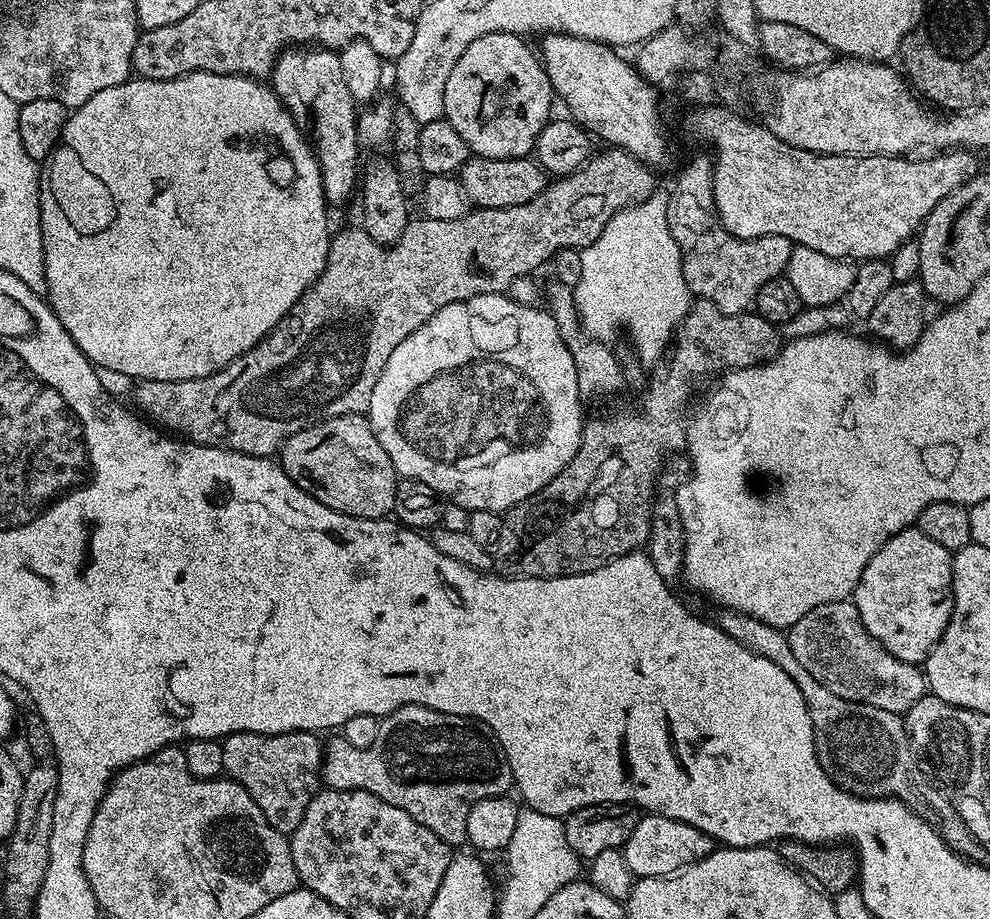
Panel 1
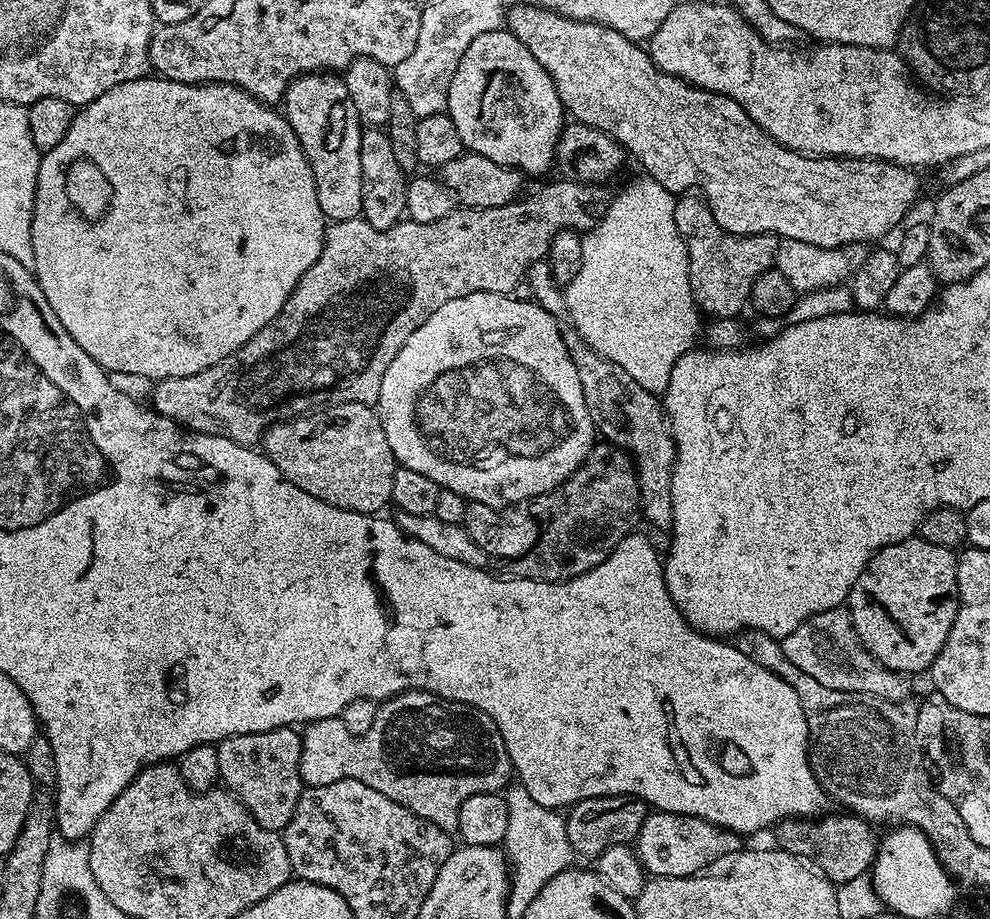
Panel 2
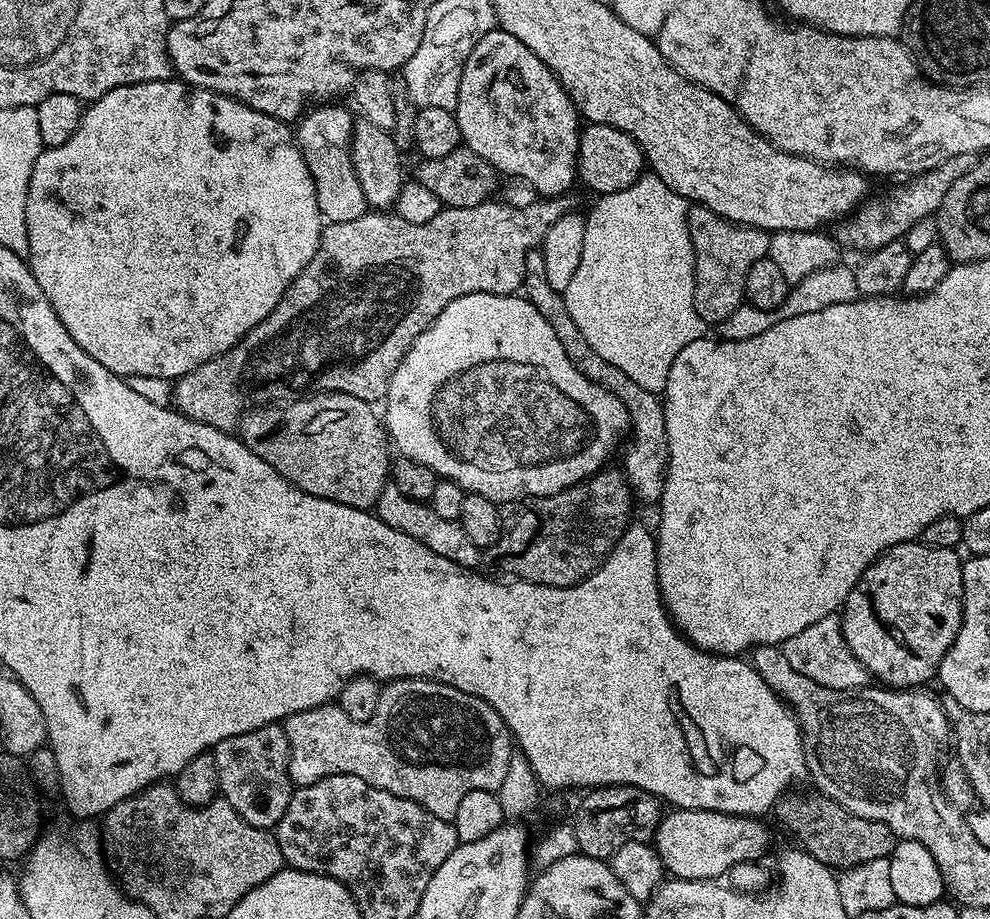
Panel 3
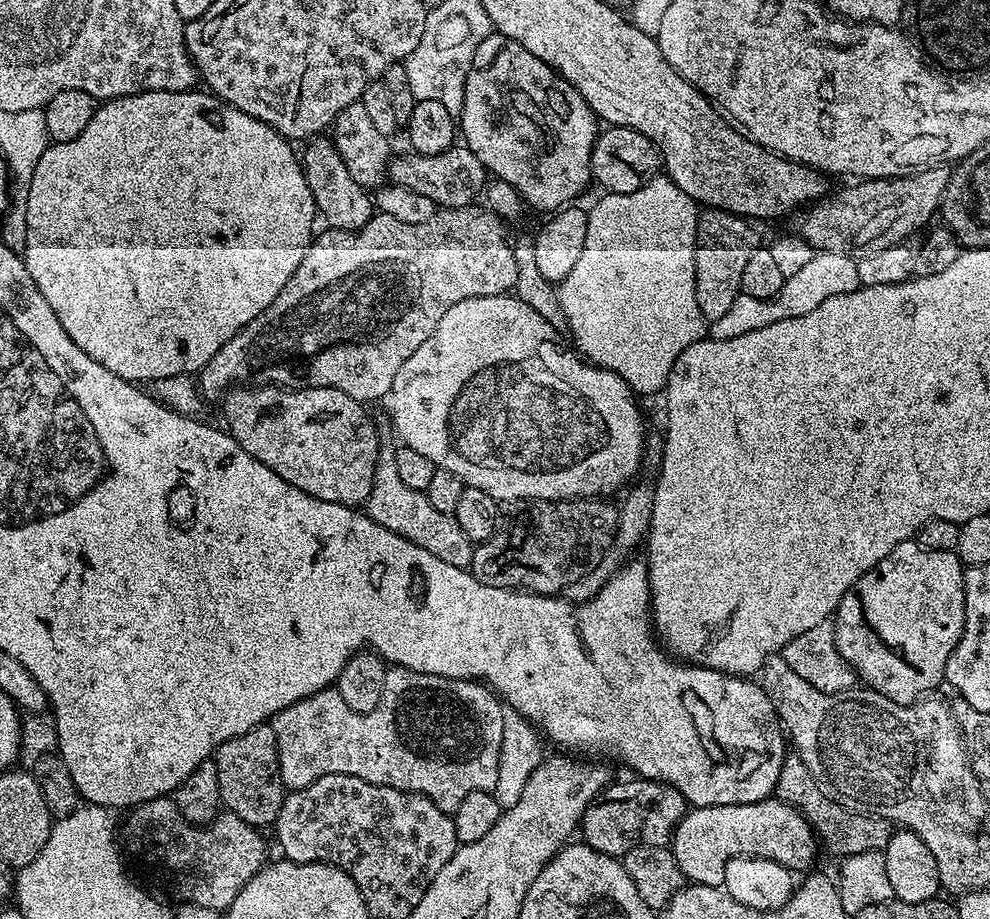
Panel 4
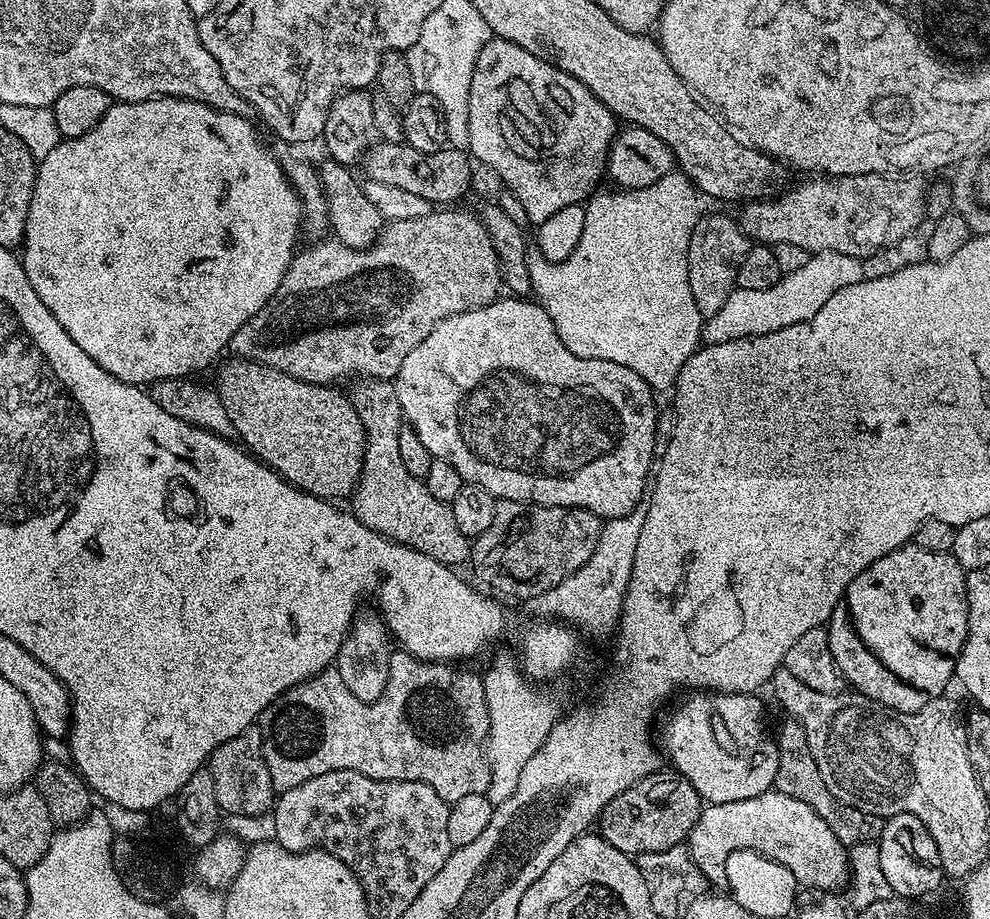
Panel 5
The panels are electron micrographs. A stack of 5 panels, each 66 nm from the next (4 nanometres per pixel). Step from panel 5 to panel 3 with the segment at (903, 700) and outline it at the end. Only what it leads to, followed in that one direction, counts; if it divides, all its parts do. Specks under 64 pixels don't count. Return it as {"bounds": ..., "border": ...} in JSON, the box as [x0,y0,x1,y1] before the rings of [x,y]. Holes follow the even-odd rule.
{"bounds":[838,586,938,690],"border":[[[858,586],[850,590],[838,615],[842,636],[846,638],[846,646],[850,646],[854,658],[858,658],[862,666],[866,666],[873,681],[893,690],[916,690],[924,686],[931,676],[933,679],[937,675],[938,665],[935,662],[928,660],[928,656],[914,654],[914,650],[910,650],[910,646],[878,618],[867,587]]]}

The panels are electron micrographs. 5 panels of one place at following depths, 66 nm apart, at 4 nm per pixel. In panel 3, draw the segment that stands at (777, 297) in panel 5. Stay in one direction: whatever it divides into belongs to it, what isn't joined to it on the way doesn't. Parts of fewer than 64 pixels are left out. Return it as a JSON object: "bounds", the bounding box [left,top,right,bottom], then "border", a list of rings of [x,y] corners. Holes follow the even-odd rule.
{"bounds":[718,262,860,340],"border":[[[837,262],[828,268],[810,274],[810,278],[802,278],[802,282],[791,285],[786,302],[782,302],[782,306],[778,306],[774,310],[762,310],[747,302],[740,304],[738,310],[734,310],[734,314],[730,314],[730,318],[726,318],[720,323],[718,336],[720,340],[754,338],[758,334],[770,330],[770,326],[774,326],[774,322],[778,322],[782,318],[790,318],[798,314],[814,314],[814,310],[826,310],[826,306],[838,306],[842,302],[850,302],[859,296],[860,291],[855,271],[851,267],[847,268],[844,262]]]}

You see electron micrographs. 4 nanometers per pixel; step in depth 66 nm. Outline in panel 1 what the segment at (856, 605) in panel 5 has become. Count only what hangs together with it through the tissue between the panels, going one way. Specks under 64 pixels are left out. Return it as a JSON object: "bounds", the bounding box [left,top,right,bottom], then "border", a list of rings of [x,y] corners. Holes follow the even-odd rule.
{"bounds":[855,526,952,644],"border":[[[918,526],[903,528],[894,534],[866,562],[862,578],[855,592],[860,595],[856,604],[872,608],[872,612],[888,612],[884,620],[900,632],[916,632],[920,644],[936,644],[942,638],[946,626],[952,617],[952,558],[938,542],[926,538]]]}

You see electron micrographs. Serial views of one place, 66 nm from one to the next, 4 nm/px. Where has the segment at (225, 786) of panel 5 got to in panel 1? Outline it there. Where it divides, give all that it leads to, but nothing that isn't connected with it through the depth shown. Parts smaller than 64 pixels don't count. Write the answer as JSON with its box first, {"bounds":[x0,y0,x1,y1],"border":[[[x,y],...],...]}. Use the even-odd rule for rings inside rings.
{"bounds":[223,732,324,833],"border":[[[235,732],[233,736],[223,737],[224,772],[254,798],[258,810],[262,810],[266,822],[270,822],[274,830],[292,833],[321,787],[324,744],[320,739],[315,732]]]}

